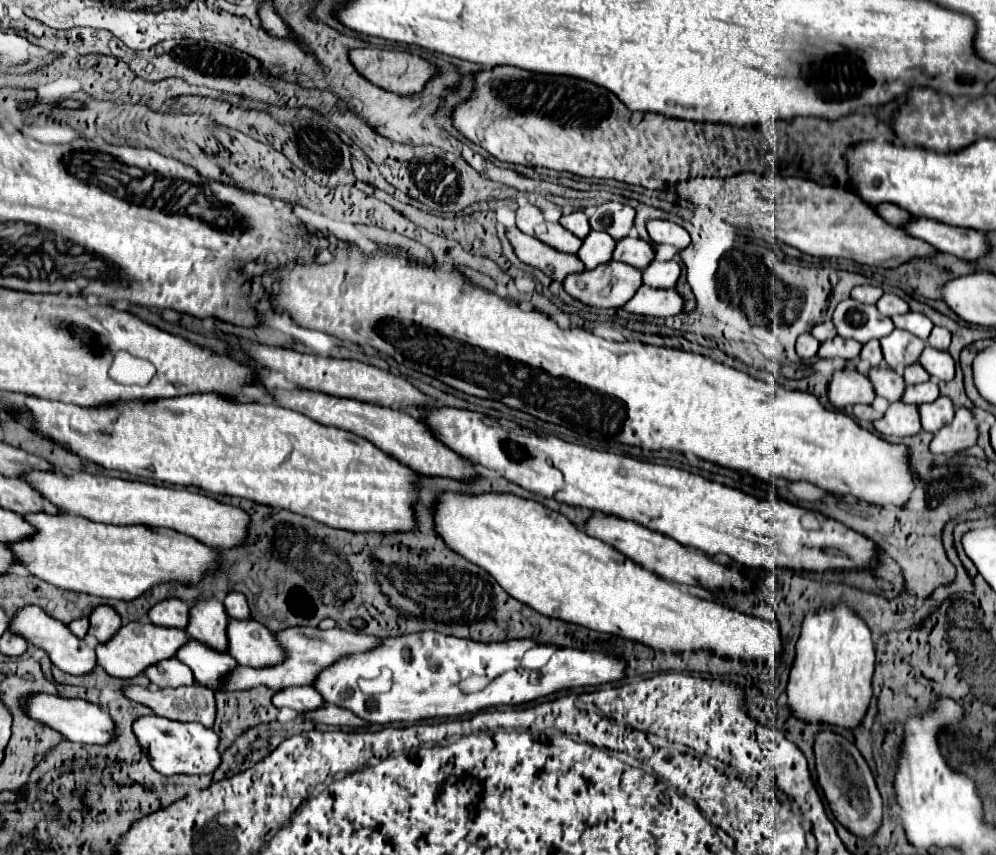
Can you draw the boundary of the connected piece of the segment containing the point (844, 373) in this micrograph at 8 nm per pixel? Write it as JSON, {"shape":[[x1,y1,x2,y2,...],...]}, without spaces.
{"shape":[[849,369,835,371,829,383,829,403,835,409,845,409,857,403,871,405,873,399,875,399,875,391,867,375]]}

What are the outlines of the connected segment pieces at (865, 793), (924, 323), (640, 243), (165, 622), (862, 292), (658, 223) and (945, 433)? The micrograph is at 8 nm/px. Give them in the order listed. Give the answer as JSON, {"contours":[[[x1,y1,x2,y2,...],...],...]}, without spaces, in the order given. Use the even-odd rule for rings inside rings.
{"contours":[[[825,729,815,735,813,753,817,783,823,789,835,819,859,837,869,837,869,833,875,833,881,825,881,795,877,791,873,773,859,749,845,737]],[[913,311,893,317,893,323,895,323,897,329,905,329,905,331,917,335,923,341,927,341,927,337,933,329,933,323,931,323,929,317,925,317,923,313,913,313]],[[625,237,617,241,615,251,613,251,613,259,637,269,645,269,653,261,653,257,655,257,653,247,647,241,633,239,633,237]],[[169,597,165,601,159,601,149,609,149,619,155,625,161,627,181,627,185,629,189,615,189,605,177,597]],[[859,285,851,293,851,297,855,301,861,301,861,303,877,303,881,295,883,295,883,289,873,287,873,285]],[[661,219,649,221,647,231,655,243,667,243,679,249,685,249,689,245,689,233,673,221,661,221]],[[957,409,953,421,935,433,929,449,933,455,955,455,975,445,975,439,977,429,973,425,973,415,969,413,969,409]]]}

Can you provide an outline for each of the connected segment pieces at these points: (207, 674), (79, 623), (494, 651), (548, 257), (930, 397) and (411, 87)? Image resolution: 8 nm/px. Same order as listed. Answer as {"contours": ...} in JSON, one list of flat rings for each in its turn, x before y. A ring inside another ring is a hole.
{"contours":[[[189,639,185,645,181,645,175,657,193,671,199,685,211,687,213,691,219,687,219,679,237,665,237,661,233,661,227,651,211,649,197,639]],[[79,617,79,619,75,619,75,621,69,623,69,629,71,629,79,639,83,639,85,633,87,633,87,629,89,629,89,619,87,619,87,617]],[[437,631,383,637,377,647,367,649,365,653,345,655,333,665,325,667,315,677,313,687,325,699,325,703,345,707,369,723,387,725,393,721,415,723,431,717,457,717,495,705,521,705,561,689,603,685,625,677,625,659,611,657,611,653,605,651,599,653,573,647,557,647,549,663,537,671,525,669,521,667,521,659,533,645,535,641,529,639,483,643,443,635],[381,667,387,667,393,673,391,689,383,695,361,695,357,679,375,677,379,675],[475,675,487,677,487,685,479,691,465,691,463,681]],[[517,227,507,229,507,239,513,245,515,255,523,263,541,269,545,275,549,275,555,281,563,281,569,273,577,273,577,271,585,269,583,261,577,255,557,251,557,249,541,243,539,239,525,235]],[[927,381,927,383,919,383,919,385,907,385,905,393,903,393,903,403,913,403,913,405,921,405,921,403,931,403,939,397,939,387,935,381]],[[353,49,351,51,351,59,353,65,357,67,359,73,363,73,363,77,367,77,369,81,373,81,375,85,381,87,389,87,389,91,401,91,403,95,411,95,415,91,423,89,423,83,427,83,433,73,435,67,411,53,401,53,401,51,385,51,385,49]]]}

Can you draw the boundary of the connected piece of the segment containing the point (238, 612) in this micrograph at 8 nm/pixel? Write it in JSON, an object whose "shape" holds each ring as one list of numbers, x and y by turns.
{"shape":[[229,591,223,603,225,603,225,609,227,609,229,617,249,619,249,607,247,607,247,599,245,599,243,593,239,593,239,591]]}

